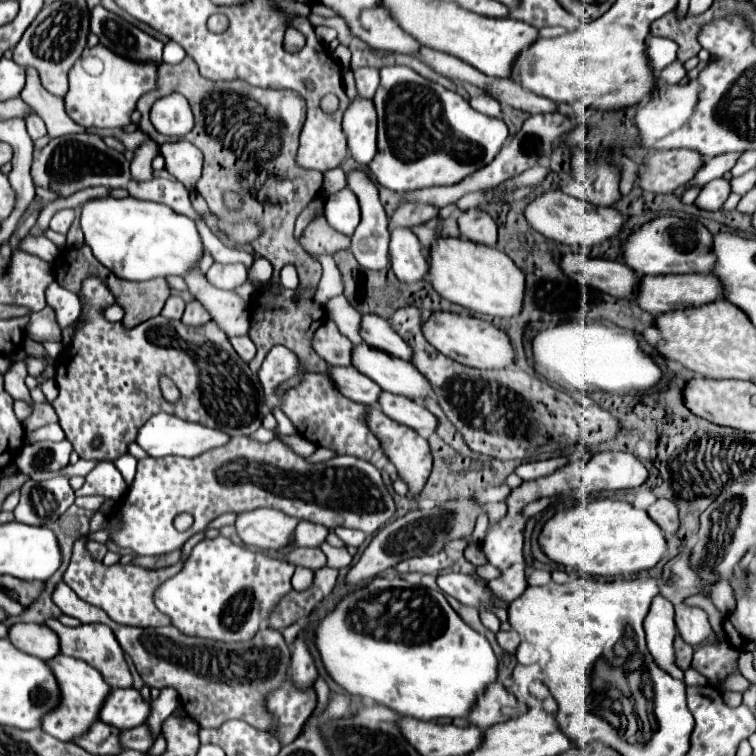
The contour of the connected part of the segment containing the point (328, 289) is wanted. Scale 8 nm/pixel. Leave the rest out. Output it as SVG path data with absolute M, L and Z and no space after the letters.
M319 255L316 259L322 264L323 274L314 300L325 306L330 298L343 293L343 283L340 271L331 256Z

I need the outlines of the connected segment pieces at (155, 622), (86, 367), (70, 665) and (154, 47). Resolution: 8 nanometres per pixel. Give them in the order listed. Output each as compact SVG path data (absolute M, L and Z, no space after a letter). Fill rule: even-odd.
M88 534L80 536L74 546L72 546L72 558L70 564L62 576L62 580L82 598L84 602L102 608L114 622L126 624L126 626L168 626L172 620L158 612L154 606L152 594L160 586L162 580L168 580L170 576L178 574L182 570L182 562L176 566L160 568L160 570L146 570L142 566L134 564L114 564L114 566L104 566L102 562L94 560L92 554L86 550Z
M88 278L82 288L82 320L84 324L78 328L72 344L62 350L56 360L56 386L58 396L52 402L60 426L66 432L66 438L74 444L74 450L84 460L110 460L114 462L122 454L128 452L128 446L136 442L136 432L140 426L148 422L158 412L174 414L188 422L198 422L208 428L216 428L226 432L228 436L248 436L262 426L262 406L264 406L264 390L260 386L258 376L248 368L248 364L236 354L228 336L216 328L216 324L208 322L200 328L188 328L180 320L164 320L164 316L154 316L154 320L146 320L134 328L124 328L120 322L108 322L102 316L102 308L114 302L108 288L96 280ZM160 374L166 374L174 380L180 390L178 402L166 402L160 392ZM100 436L102 446L94 450L90 444Z
M60 654L52 660L46 660L46 664L52 668L52 674L56 676L56 682L60 684L60 704L56 706L56 712L48 712L48 716L44 716L40 726L50 736L70 742L72 738L84 734L94 720L98 720L98 712L110 692L110 686L104 682L102 674L90 664L86 664L84 660L76 660L76 658Z
M96 6L90 12L90 30L100 38L104 46L108 46L120 56L140 60L140 62L146 60L162 62L164 44L160 40L142 32L134 24L126 22L114 12L108 12L102 6Z

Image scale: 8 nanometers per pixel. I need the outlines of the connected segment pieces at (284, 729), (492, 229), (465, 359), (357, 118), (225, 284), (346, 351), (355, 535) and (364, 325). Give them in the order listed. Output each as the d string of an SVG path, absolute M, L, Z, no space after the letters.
M286 680L282 688L268 694L266 706L276 716L276 738L280 744L290 744L298 738L306 718L316 708L316 692L298 690L290 680Z
M470 208L460 212L458 216L460 236L478 244L496 246L498 240L498 226L492 220L492 216L480 208Z
M440 310L440 312L432 312L428 318L422 320L422 332L428 344L432 344L438 352L472 368L500 370L514 362L514 348L510 344L510 338L494 324L480 318Z
M354 98L344 112L342 128L352 158L360 166L368 166L376 154L376 108L372 100Z
M238 262L238 264L212 264L210 270L206 272L206 276L216 288L234 290L246 282L246 266L242 262Z
M326 320L312 336L312 348L328 362L328 366L350 366L352 342L340 334L332 320Z
M342 526L336 528L334 532L336 532L338 538L344 540L348 546L360 546L360 544L364 542L364 538L366 538L364 532L360 532L360 530L352 530L352 528L342 528Z
M364 314L360 320L360 336L364 336L364 342L372 348L384 350L392 356L398 356L402 360L412 358L412 348L392 330L392 326L376 316L376 314Z

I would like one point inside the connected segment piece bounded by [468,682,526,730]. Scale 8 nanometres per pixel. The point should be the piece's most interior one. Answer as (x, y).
(497, 705)

